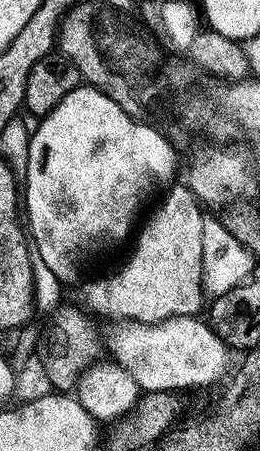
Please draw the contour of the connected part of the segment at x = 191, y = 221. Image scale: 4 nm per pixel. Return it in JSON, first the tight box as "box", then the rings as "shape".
{"box":[83,182,205,324],"shape":[[[175,182],[162,193],[163,201],[155,208],[155,213],[147,220],[143,229],[138,229],[134,237],[135,245],[127,256],[127,261],[112,276],[99,276],[83,288],[83,300],[99,316],[112,316],[115,322],[134,322],[137,324],[159,324],[175,316],[193,316],[204,311],[205,289],[203,286],[203,251],[201,234],[205,219],[204,209],[199,199],[186,183]]]}

